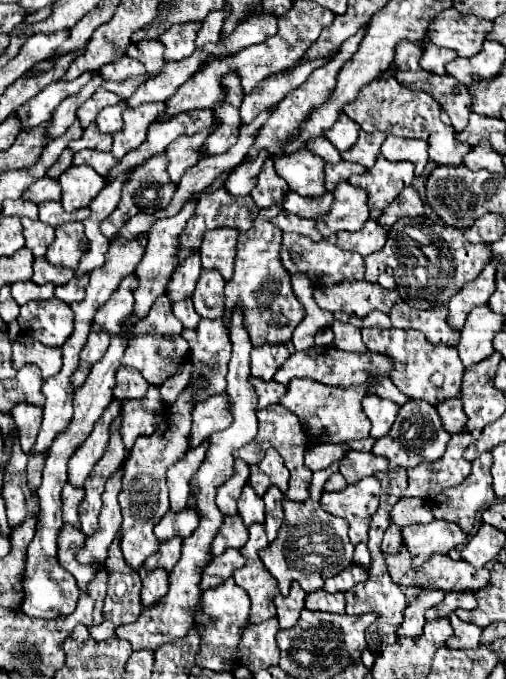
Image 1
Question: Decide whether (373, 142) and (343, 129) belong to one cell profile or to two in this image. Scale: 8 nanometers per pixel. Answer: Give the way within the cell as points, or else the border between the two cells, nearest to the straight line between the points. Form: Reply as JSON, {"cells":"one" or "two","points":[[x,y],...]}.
{"cells":"two","points":[[341,153],[349,150],[349,148],[352,148],[355,145],[356,139],[359,139],[360,131]]}

